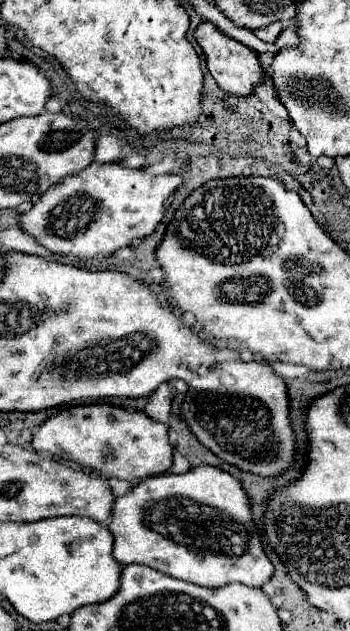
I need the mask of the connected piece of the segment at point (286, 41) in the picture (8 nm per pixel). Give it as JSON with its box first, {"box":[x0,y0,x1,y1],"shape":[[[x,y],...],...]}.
{"box":[266,19,298,53],"shape":[[[294,19],[272,45],[266,45],[266,49],[268,49],[268,53],[276,53],[278,49],[282,49],[282,47],[294,47],[296,43],[298,43],[298,21]]]}

